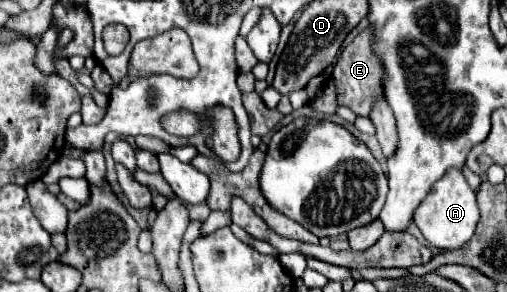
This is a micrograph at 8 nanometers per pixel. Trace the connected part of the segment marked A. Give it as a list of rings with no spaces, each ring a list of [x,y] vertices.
[[[449,170],[445,178],[437,180],[423,200],[423,204],[415,212],[415,224],[427,242],[441,250],[457,250],[465,246],[475,234],[475,226],[479,222],[479,208],[475,202],[475,192],[469,188],[461,170]]]

